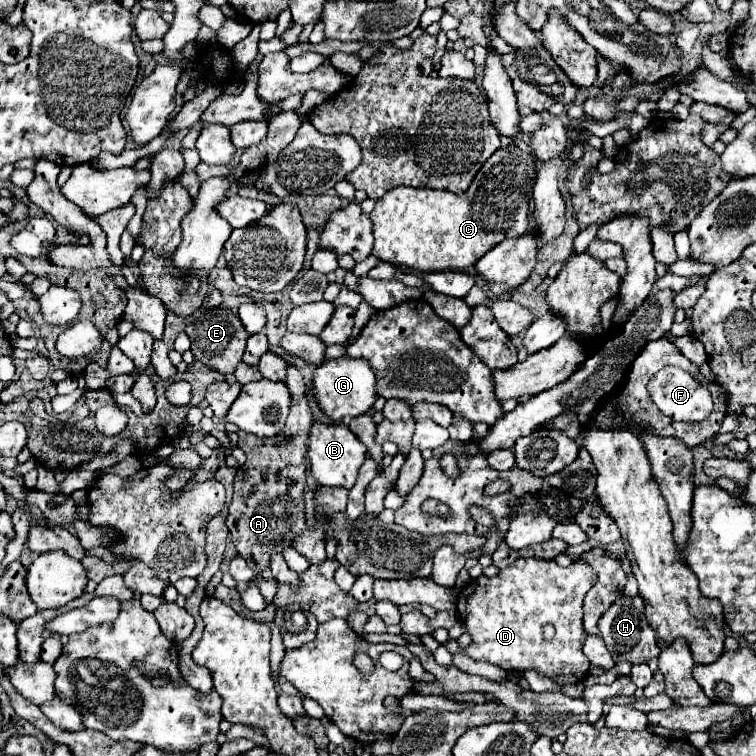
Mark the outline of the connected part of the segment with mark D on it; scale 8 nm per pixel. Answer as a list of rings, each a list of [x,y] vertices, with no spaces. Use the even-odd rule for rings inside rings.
[[[519,559],[511,563],[509,567],[501,569],[495,577],[477,577],[473,579],[465,589],[459,591],[457,595],[457,611],[459,617],[463,619],[469,635],[471,635],[471,645],[461,647],[459,643],[451,643],[447,649],[449,653],[463,653],[469,655],[475,661],[487,661],[493,663],[505,671],[537,671],[543,673],[545,677],[553,679],[557,685],[569,685],[569,683],[579,683],[585,679],[589,661],[581,651],[583,643],[583,615],[581,615],[581,603],[585,593],[595,585],[595,573],[585,561],[575,561],[569,567],[559,567],[555,561],[545,561],[545,559]],[[545,623],[555,625],[555,639],[545,641],[541,627]]]

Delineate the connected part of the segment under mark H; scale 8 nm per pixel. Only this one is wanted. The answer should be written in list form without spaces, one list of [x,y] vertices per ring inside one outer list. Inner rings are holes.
[[[635,595],[635,597],[619,597],[619,601],[615,605],[611,605],[603,617],[599,619],[599,635],[603,637],[611,657],[615,663],[627,661],[631,665],[637,663],[649,663],[651,659],[659,657],[659,641],[655,637],[655,629],[651,629],[647,617],[645,617],[645,605],[643,605],[643,597]]]

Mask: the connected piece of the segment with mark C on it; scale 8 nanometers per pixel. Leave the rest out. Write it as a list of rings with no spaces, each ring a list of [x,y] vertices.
[[[509,143],[507,147],[497,149],[485,165],[475,175],[475,181],[469,185],[467,193],[435,191],[435,189],[413,189],[413,187],[395,187],[377,199],[375,209],[371,211],[373,221],[373,255],[381,261],[389,261],[399,267],[409,267],[415,271],[445,271],[457,269],[463,271],[473,267],[489,249],[503,241],[503,237],[519,237],[529,227],[529,197],[535,183],[537,165],[535,157],[523,151],[519,145]]]

